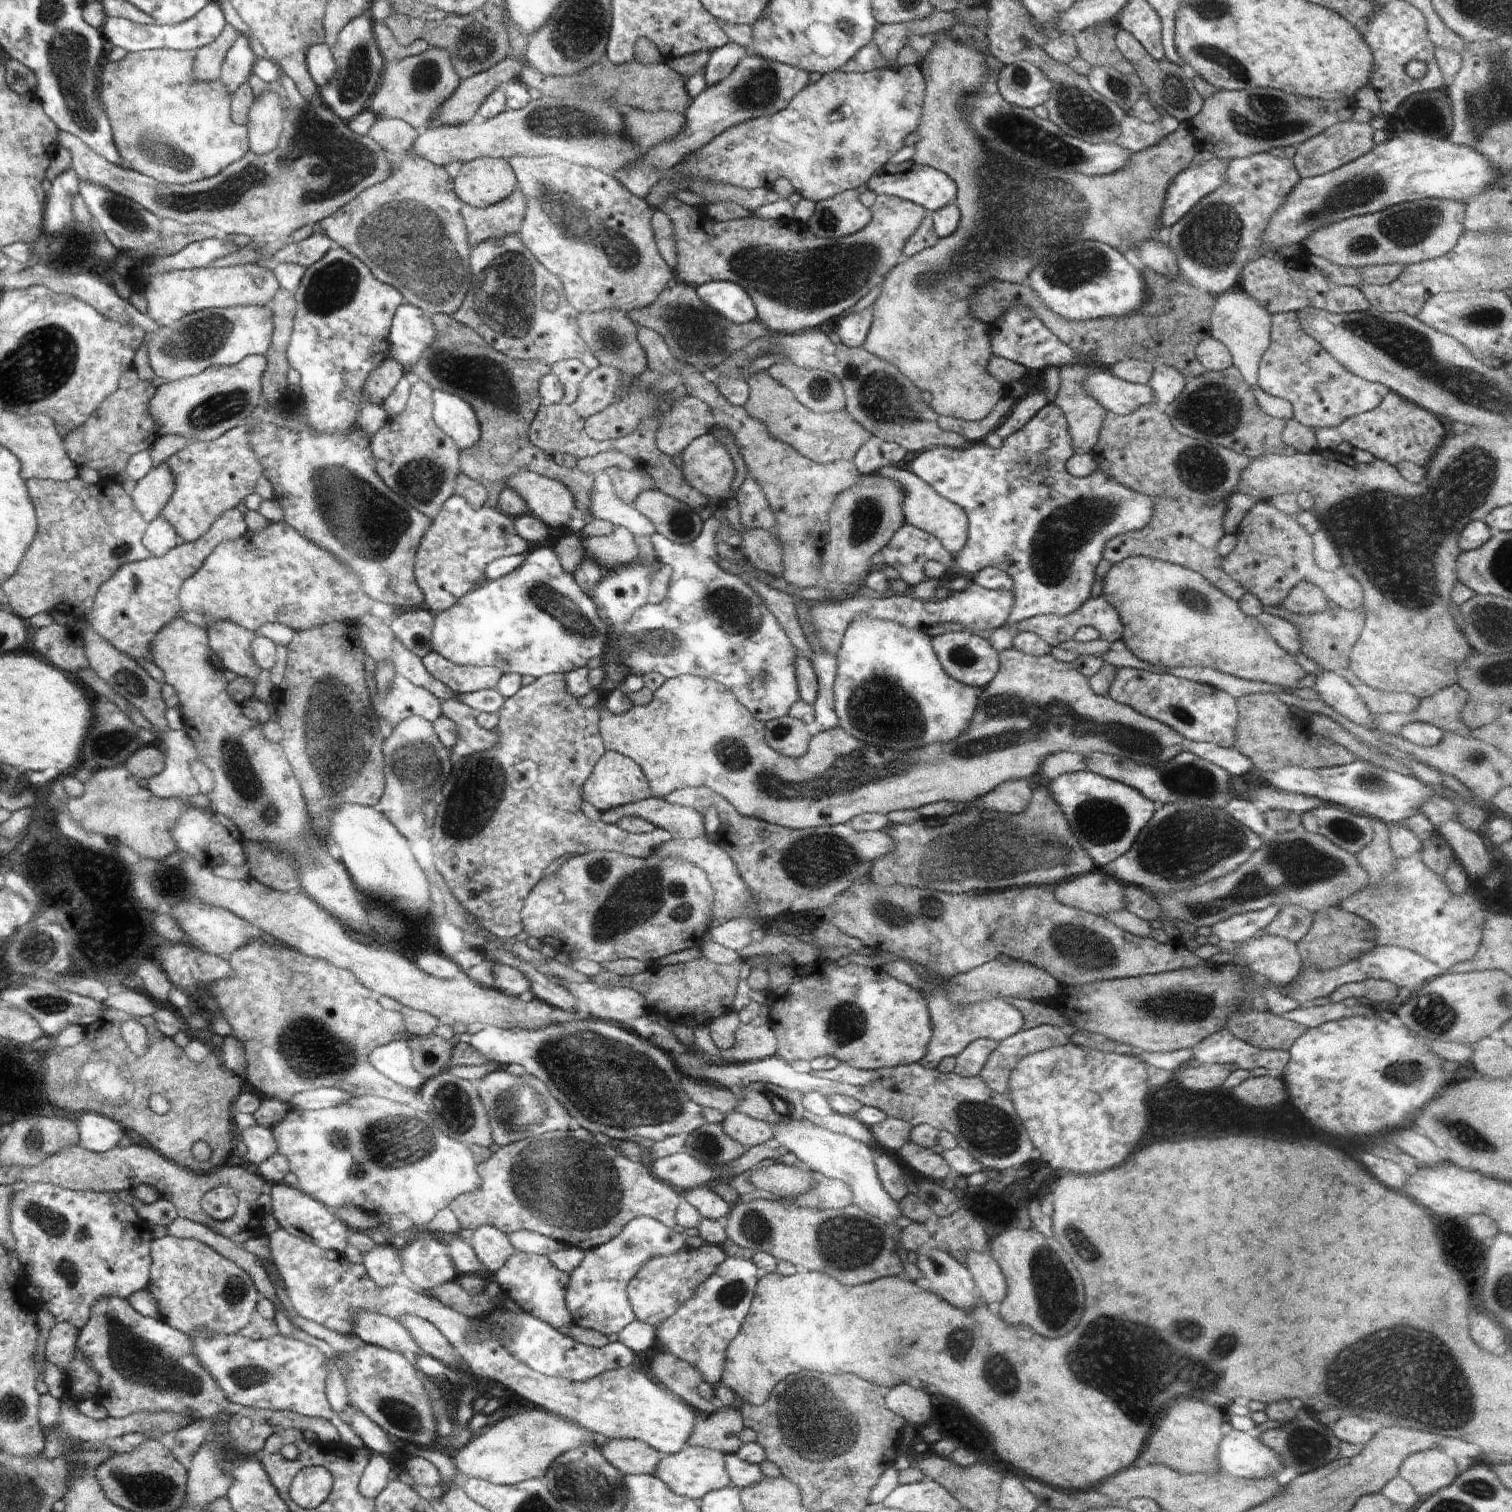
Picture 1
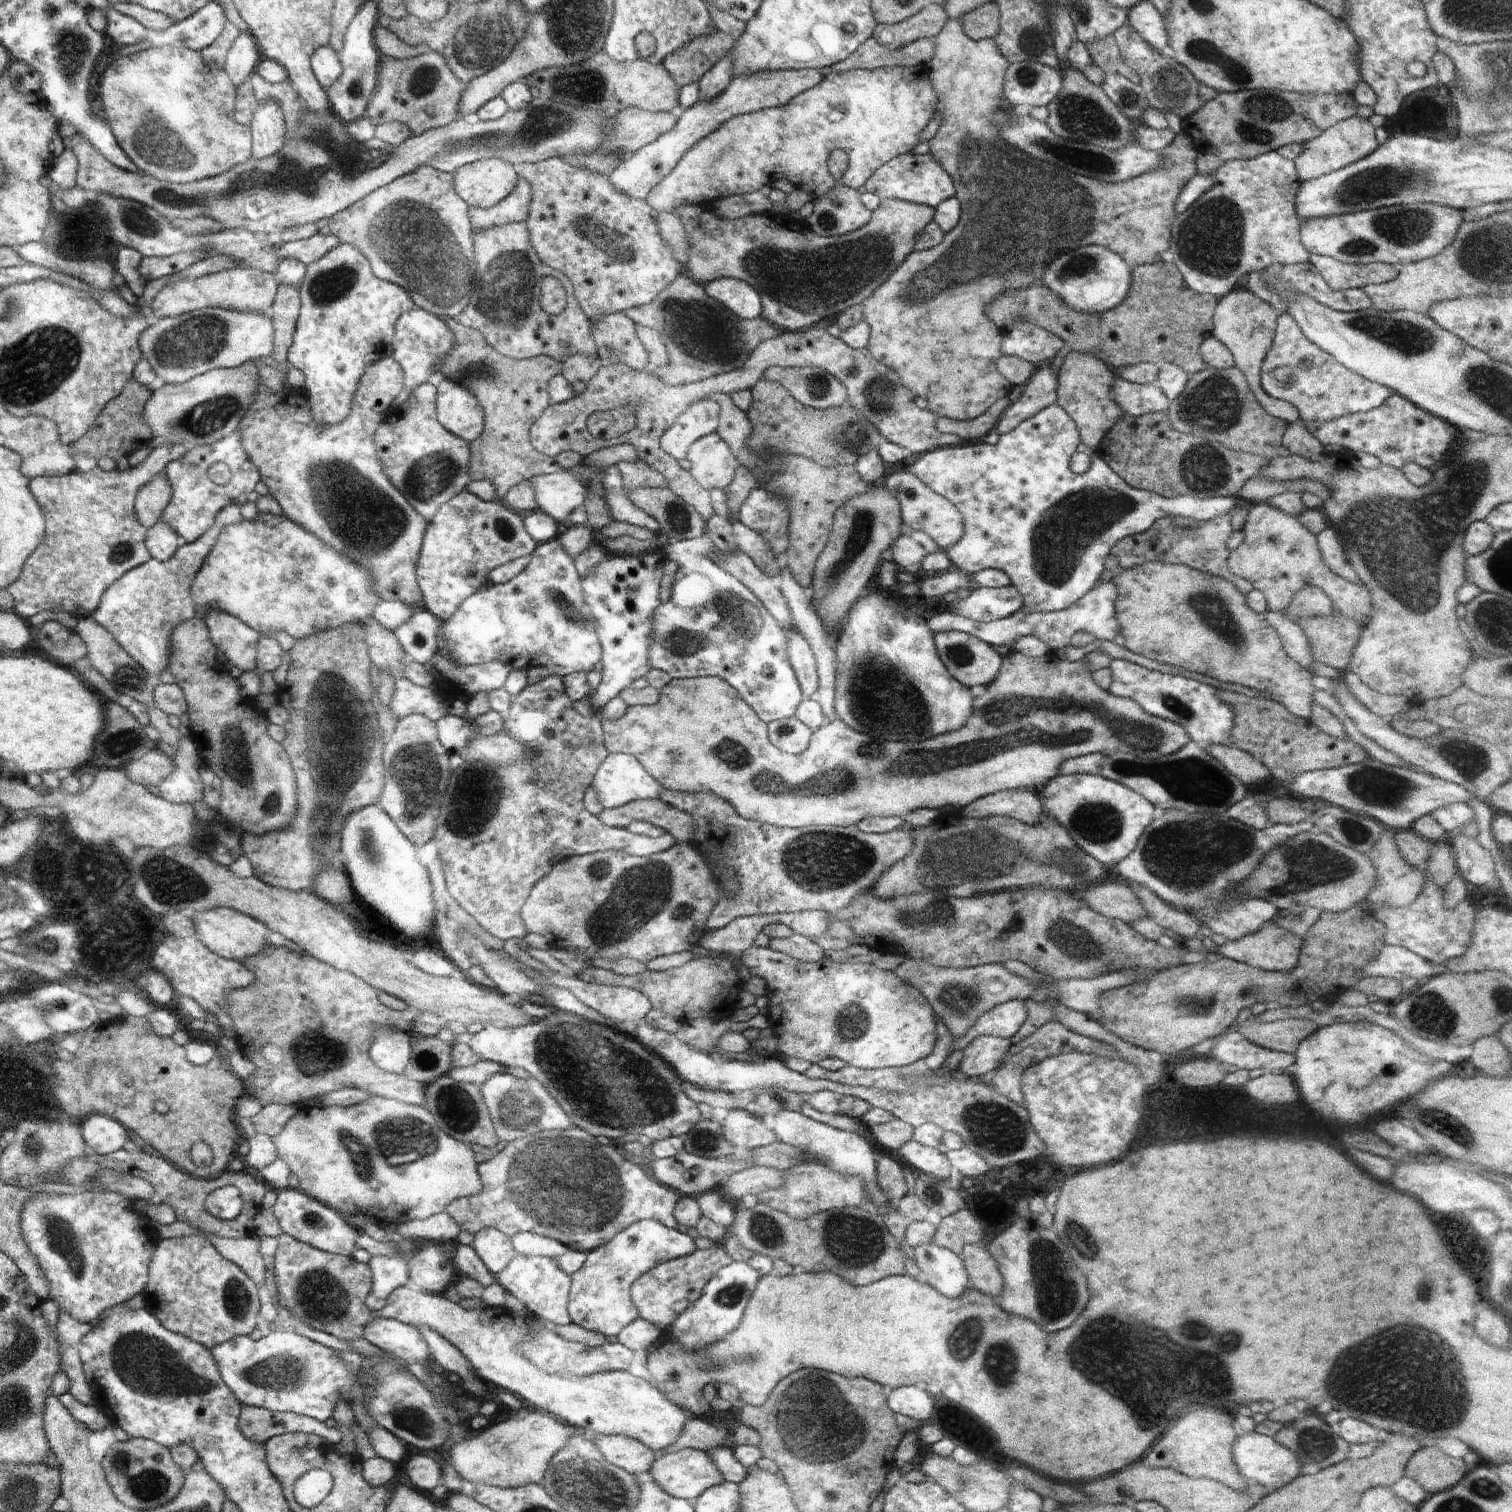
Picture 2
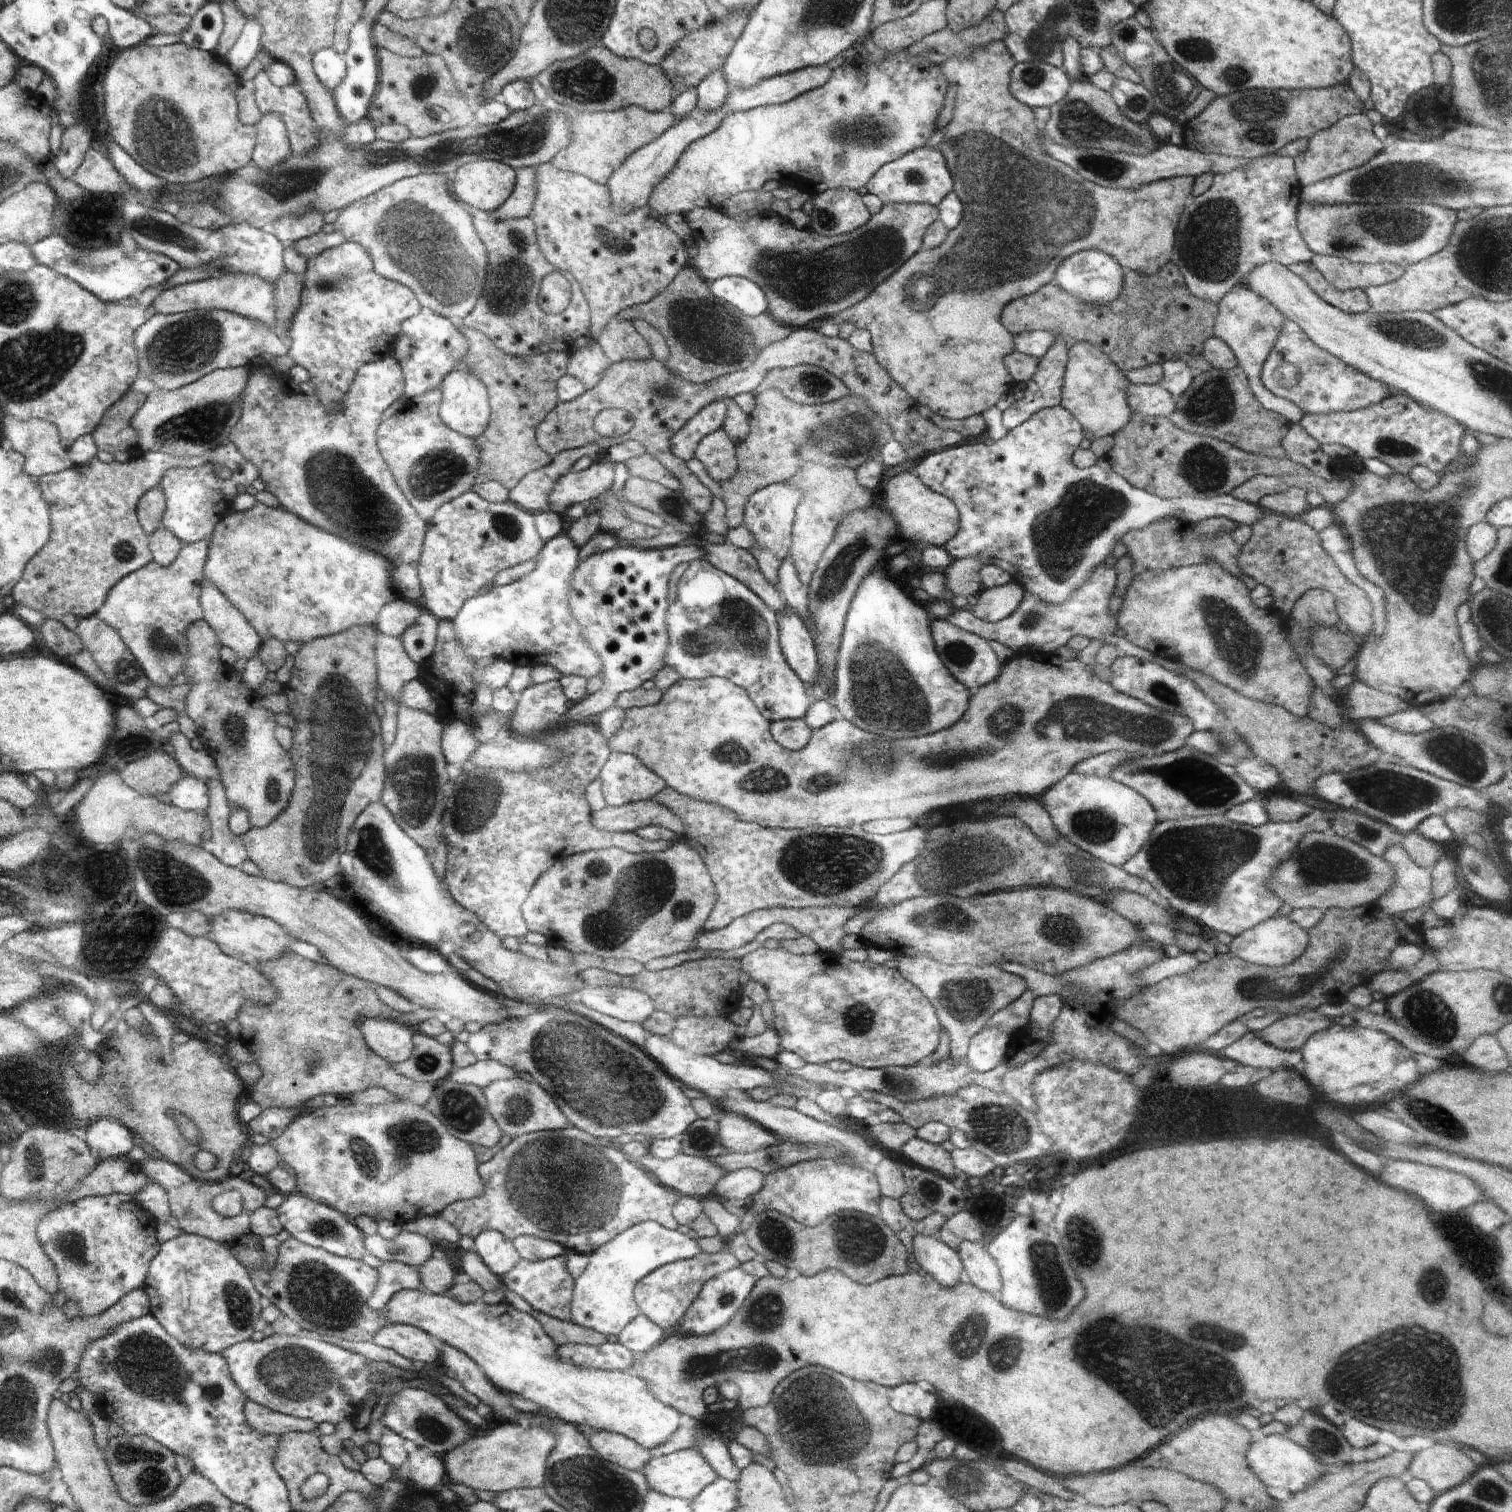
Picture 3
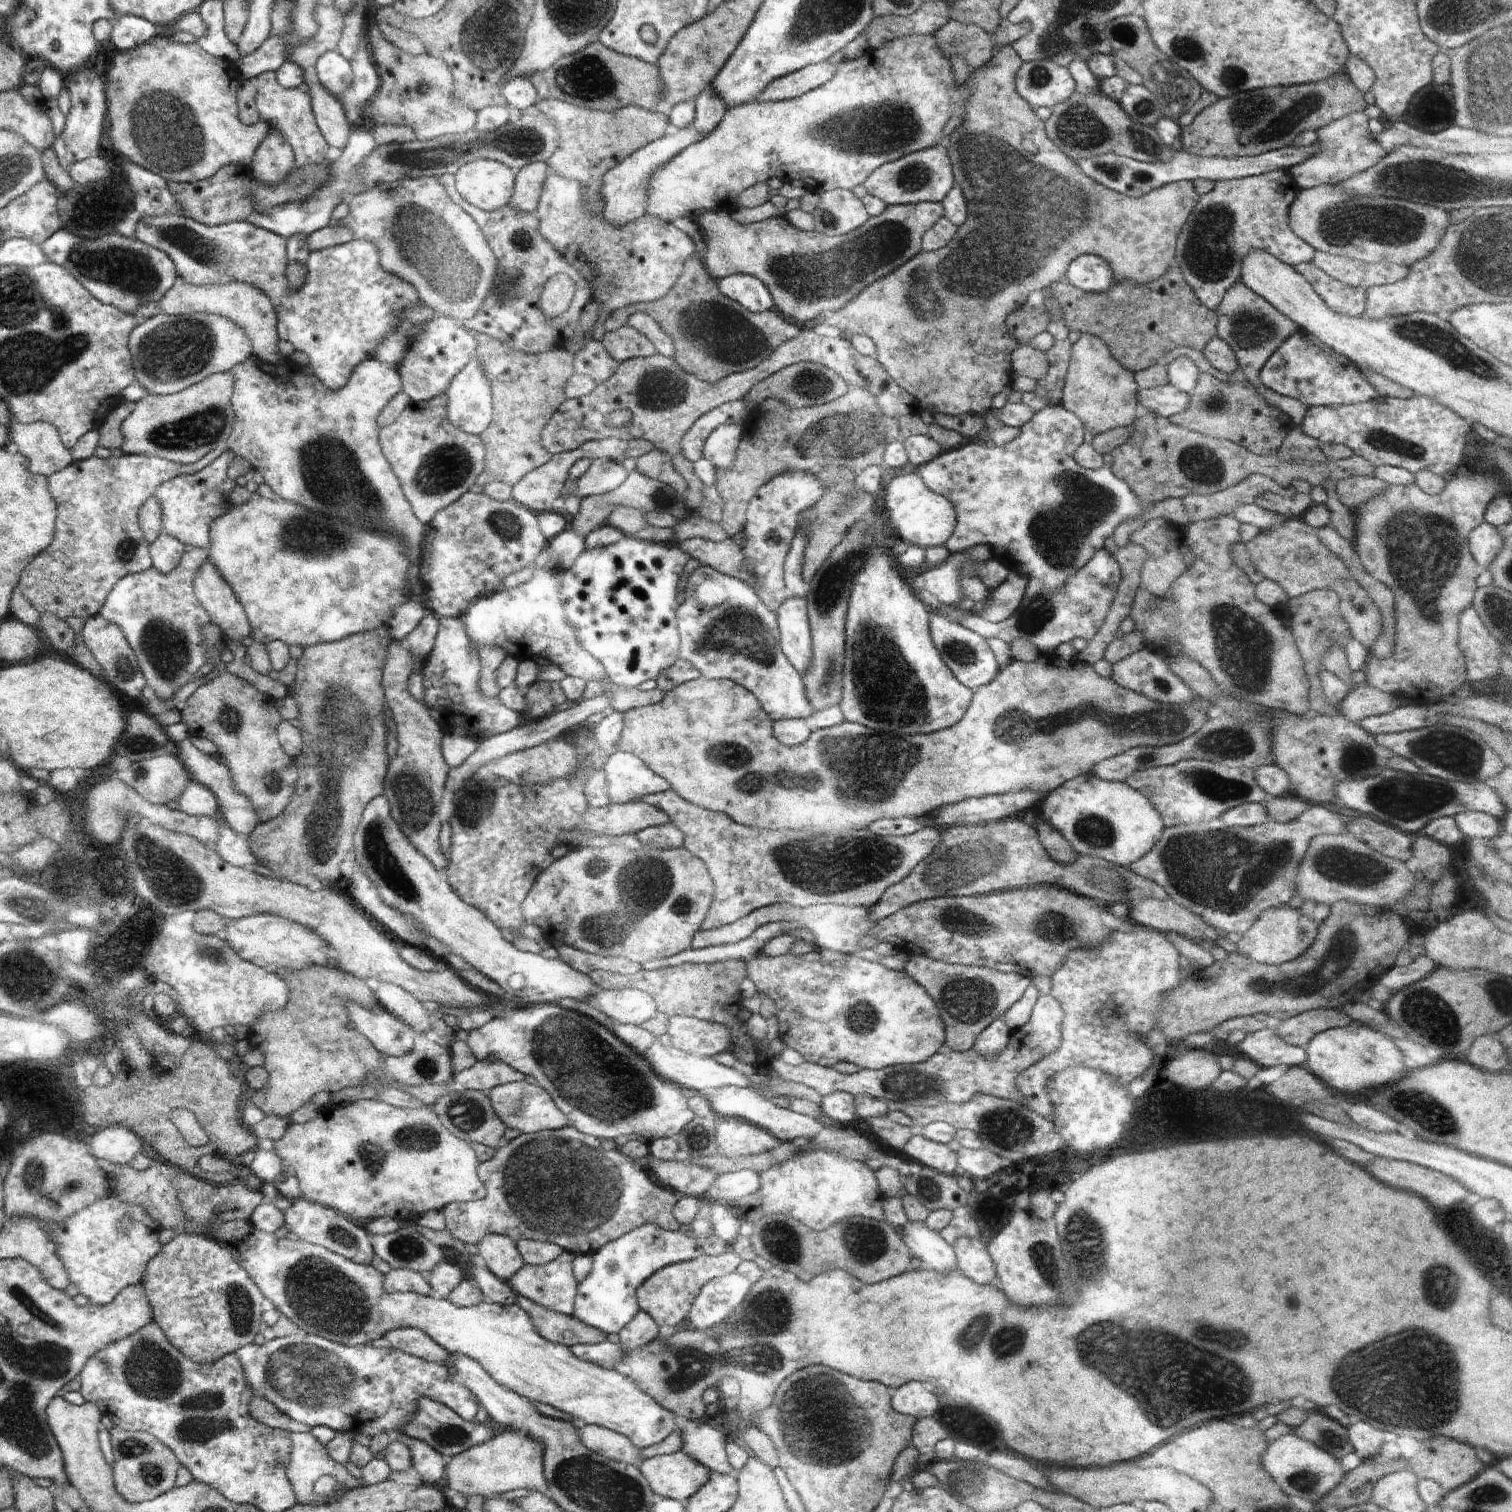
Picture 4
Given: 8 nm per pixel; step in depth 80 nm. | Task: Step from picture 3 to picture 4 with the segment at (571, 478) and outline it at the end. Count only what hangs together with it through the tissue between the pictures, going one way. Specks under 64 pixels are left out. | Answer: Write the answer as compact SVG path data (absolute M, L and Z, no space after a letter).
M594 459L590 468L577 480L575 489L586 496L598 496L620 487L631 473L622 462L614 459Z

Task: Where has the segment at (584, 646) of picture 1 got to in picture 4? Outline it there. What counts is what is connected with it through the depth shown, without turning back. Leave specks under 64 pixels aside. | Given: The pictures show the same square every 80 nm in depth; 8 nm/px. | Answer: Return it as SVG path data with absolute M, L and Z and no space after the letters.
M572 528L557 534L551 540L551 551L554 554L553 565L550 568L542 566L521 585L514 588L502 588L494 595L482 597L473 602L460 618L465 622L465 628L470 638L478 646L500 647L508 656L524 659L540 660L558 666L567 675L580 677L582 680L596 681L606 685L608 676L605 665L596 660L581 644L578 644L573 626L565 617L564 605L558 600L559 572L568 567L576 556L584 550L584 536L574 532Z

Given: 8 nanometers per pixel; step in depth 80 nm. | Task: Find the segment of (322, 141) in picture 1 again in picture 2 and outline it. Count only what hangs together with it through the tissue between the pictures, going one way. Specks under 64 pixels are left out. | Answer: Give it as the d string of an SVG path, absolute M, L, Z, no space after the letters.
M540 98L532 99L527 106L528 110L523 108L520 112L508 109L504 116L493 121L468 123L460 118L445 127L410 136L399 145L390 145L375 136L367 141L354 140L345 131L346 123L331 111L326 116L305 112L294 136L290 136L290 130L287 130L287 143L282 152L262 160L251 156L221 175L191 183L169 183L144 173L122 170L78 134L64 138L63 144L75 152L79 162L77 186L84 188L89 195L135 200L156 209L170 221L206 215L220 221L223 230L278 232L282 228L329 219L377 188L385 187L421 166L452 173L465 164L496 156L521 167L546 158L595 151L611 127L612 116L592 108L576 110L572 105Z

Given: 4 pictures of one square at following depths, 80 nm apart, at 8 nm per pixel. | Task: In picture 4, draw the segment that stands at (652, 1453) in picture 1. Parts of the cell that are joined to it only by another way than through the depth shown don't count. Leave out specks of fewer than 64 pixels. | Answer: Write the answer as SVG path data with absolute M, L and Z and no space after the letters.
M588 1423L577 1431L580 1433L581 1443L590 1452L597 1452L610 1460L631 1465L638 1465L644 1460L641 1458L641 1449L636 1448L627 1436L619 1432Z

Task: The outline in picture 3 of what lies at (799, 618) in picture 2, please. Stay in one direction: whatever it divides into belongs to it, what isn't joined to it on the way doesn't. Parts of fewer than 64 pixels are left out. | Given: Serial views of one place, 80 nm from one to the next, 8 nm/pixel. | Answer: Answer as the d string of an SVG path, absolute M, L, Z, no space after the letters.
M790 554L784 558L779 568L778 588L781 596L797 615L800 615L807 624L811 635L813 636L813 627L811 626L811 617L808 612L808 586L802 584L798 576L796 565L790 558Z

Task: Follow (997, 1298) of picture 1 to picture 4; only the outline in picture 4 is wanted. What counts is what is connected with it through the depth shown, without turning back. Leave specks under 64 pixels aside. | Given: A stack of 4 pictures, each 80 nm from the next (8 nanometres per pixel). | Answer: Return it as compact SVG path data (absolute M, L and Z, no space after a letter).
M958 1238L951 1246L956 1252L956 1266L962 1274L966 1274L978 1284L988 1284L992 1280L996 1282L997 1268L980 1240Z

